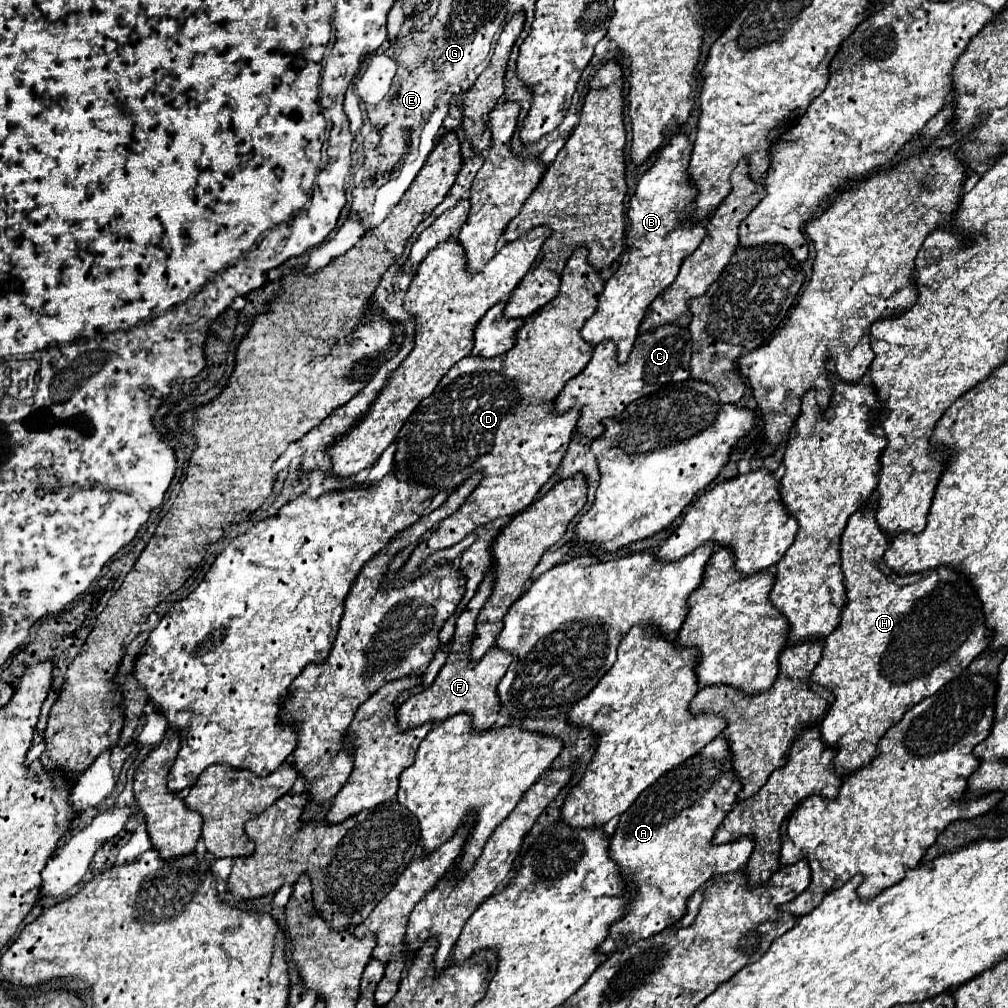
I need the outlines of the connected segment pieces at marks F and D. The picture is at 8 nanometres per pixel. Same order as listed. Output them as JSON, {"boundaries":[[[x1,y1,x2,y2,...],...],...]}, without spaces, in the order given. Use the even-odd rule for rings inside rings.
{"boundaries":[[[485,577,483,583,477,589,477,595,469,601,467,609,457,619,457,627,455,627,455,633,453,633,453,639,451,639,447,661,441,667,439,675,435,677,433,685,427,687,425,691,421,691,421,693,411,695,397,709,397,725,399,725,401,731,415,729,423,723,445,721,445,719,449,719,457,713,467,713,471,717,471,725,477,731,487,731,495,723,497,713,499,713,499,699,495,697,495,685,499,683,499,677,503,677,503,673,507,671,507,667,511,663,511,655,503,653,501,649,489,649,479,663,471,665,469,653,467,653,471,633,475,631,475,617,477,617,479,609,483,607,483,601,487,601,487,593,491,593,491,581,487,581,487,577]],[[577,249,561,273,561,287,557,297,553,297,547,305,525,319,521,329,517,329,515,345,507,353,493,359,473,355,463,357,447,371,435,391,427,399,423,399,409,415,395,439,397,479,407,483,421,483,433,487,435,491,447,493,453,493,465,479,469,479,477,471,481,471,481,481,467,497,467,501,453,515,443,519,439,523,439,529,433,529,427,541,421,541,415,547,407,563,395,573,395,579,405,579,413,575,429,555,457,545,479,525,487,525,499,517,511,517,535,501,537,491,559,467,575,431,575,421,579,413,575,413,575,409,563,415,551,413,551,401,559,395,563,385,571,377,575,377,591,359,593,347,579,337,579,325,583,325,583,321,587,321,587,317,595,313,595,301,601,291,603,281,599,279,599,273,587,265,587,249]]]}

